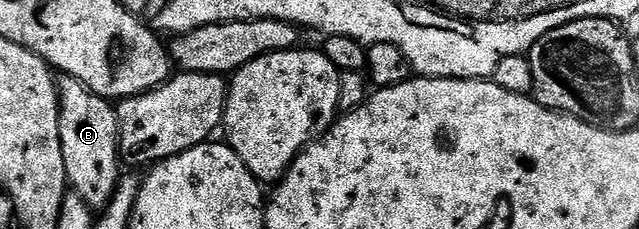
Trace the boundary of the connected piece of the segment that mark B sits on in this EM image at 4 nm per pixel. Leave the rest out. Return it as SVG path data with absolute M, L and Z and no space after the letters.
M61 76L56 89L60 92L62 163L68 176L68 185L71 192L77 193L93 211L107 209L122 176L116 105L107 97L91 93L73 77Z

